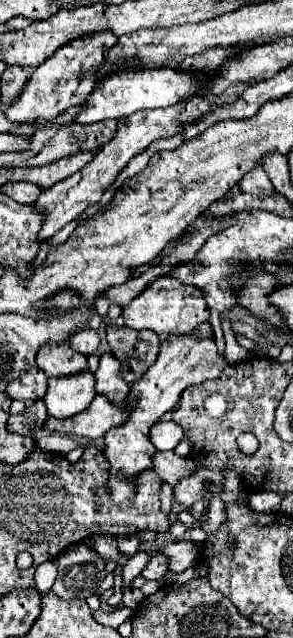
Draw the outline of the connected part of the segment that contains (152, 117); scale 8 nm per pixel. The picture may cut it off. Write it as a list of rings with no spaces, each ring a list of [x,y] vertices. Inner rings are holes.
[[[238,84],[238,86],[232,86],[228,92],[220,94],[220,96],[212,96],[212,94],[206,94],[206,96],[192,96],[180,104],[174,104],[174,106],[168,106],[168,108],[156,108],[156,110],[140,110],[136,114],[130,114],[128,118],[120,118],[118,120],[118,130],[116,130],[116,136],[106,142],[102,146],[102,150],[96,152],[94,160],[88,162],[82,170],[74,172],[72,176],[56,182],[52,188],[46,188],[42,190],[38,202],[36,202],[36,208],[42,210],[46,214],[44,218],[44,226],[38,234],[40,240],[44,238],[50,238],[54,236],[62,226],[66,226],[68,222],[76,220],[78,214],[82,214],[88,206],[94,206],[102,194],[114,184],[116,176],[122,172],[122,168],[132,160],[132,156],[144,152],[154,140],[158,138],[168,138],[168,136],[174,136],[180,132],[180,126],[184,122],[194,122],[198,120],[200,116],[204,116],[208,110],[212,110],[214,106],[222,106],[222,104],[230,104],[234,102],[244,90],[248,88],[248,84]]]

